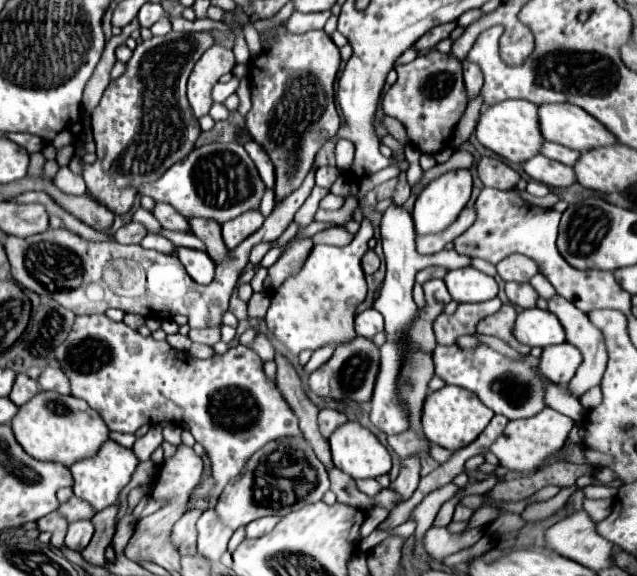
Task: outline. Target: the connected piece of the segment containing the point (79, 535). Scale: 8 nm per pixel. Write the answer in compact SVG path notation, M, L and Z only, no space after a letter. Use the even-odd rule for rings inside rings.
M76 520L68 524L68 532L66 532L66 546L72 550L82 552L88 542L92 540L94 534L94 524L92 520Z

